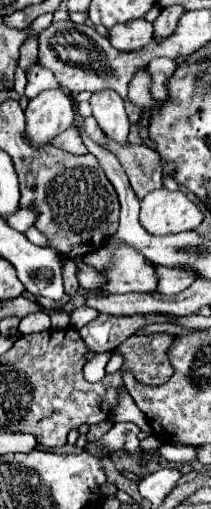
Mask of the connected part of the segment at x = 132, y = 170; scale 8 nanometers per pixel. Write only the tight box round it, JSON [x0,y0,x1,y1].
[77,117,163,199]

